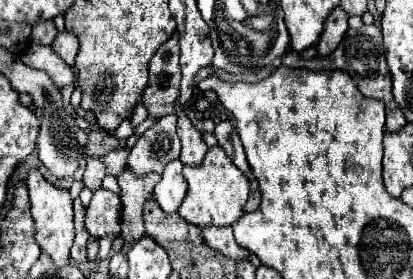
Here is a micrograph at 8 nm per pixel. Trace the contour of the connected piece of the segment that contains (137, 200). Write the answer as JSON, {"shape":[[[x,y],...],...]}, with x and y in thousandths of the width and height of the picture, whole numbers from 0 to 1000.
{"shape":[[[298,602],[298,616],[283,631],[293,674],[293,724],[298,724],[293,846],[303,867],[327,867],[351,839],[346,731],[356,724],[356,710],[366,710],[370,667],[385,645],[390,645],[385,624],[322,631],[312,602]]]}

